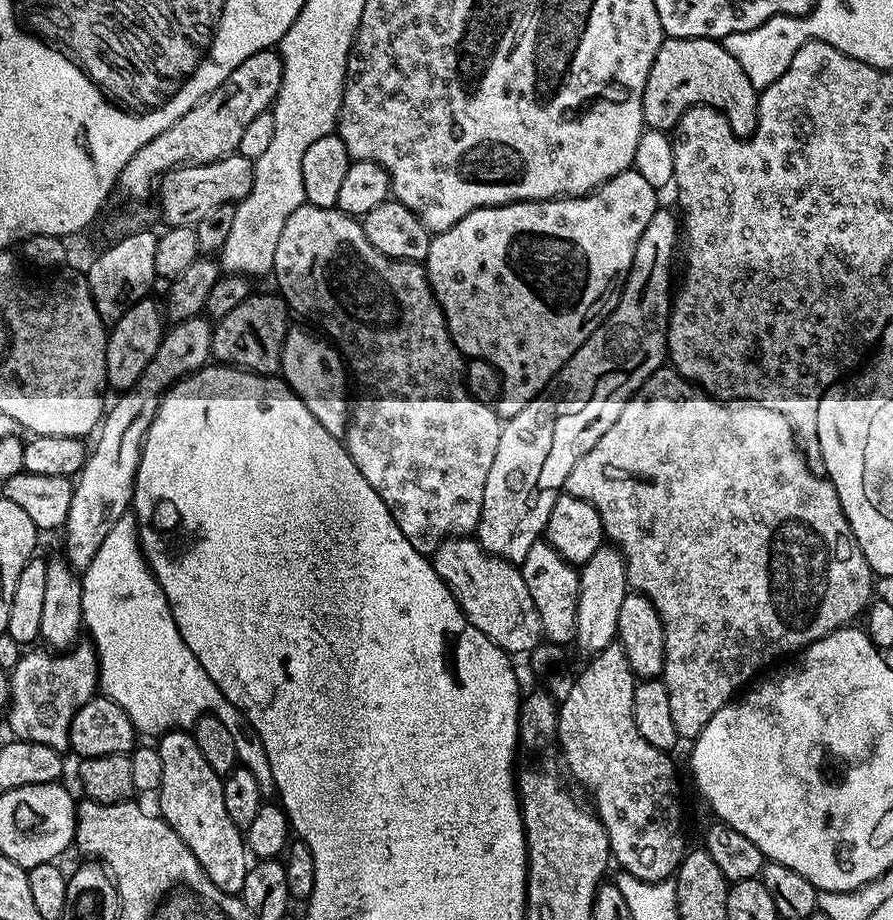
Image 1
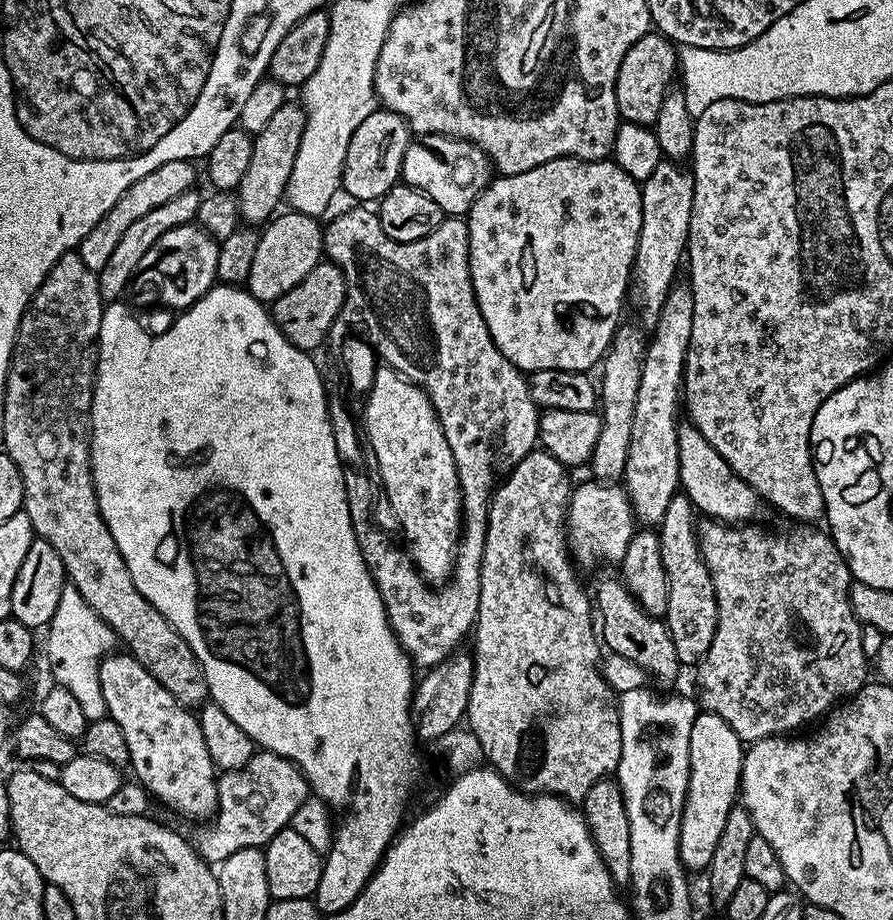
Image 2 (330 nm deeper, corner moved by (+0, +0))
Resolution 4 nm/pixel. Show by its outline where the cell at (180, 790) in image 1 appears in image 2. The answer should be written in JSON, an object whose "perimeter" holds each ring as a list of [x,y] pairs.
{"perimeter":[[[109,654],[100,661],[100,685],[107,715],[118,726],[122,726],[122,734],[128,747],[128,764],[131,774],[145,788],[149,796],[161,800],[168,808],[189,816],[196,822],[204,822],[215,816],[218,806],[218,769],[210,758],[210,750],[206,750],[206,738],[202,738],[200,721],[189,709],[183,708],[143,666],[130,654],[116,656]]]}

